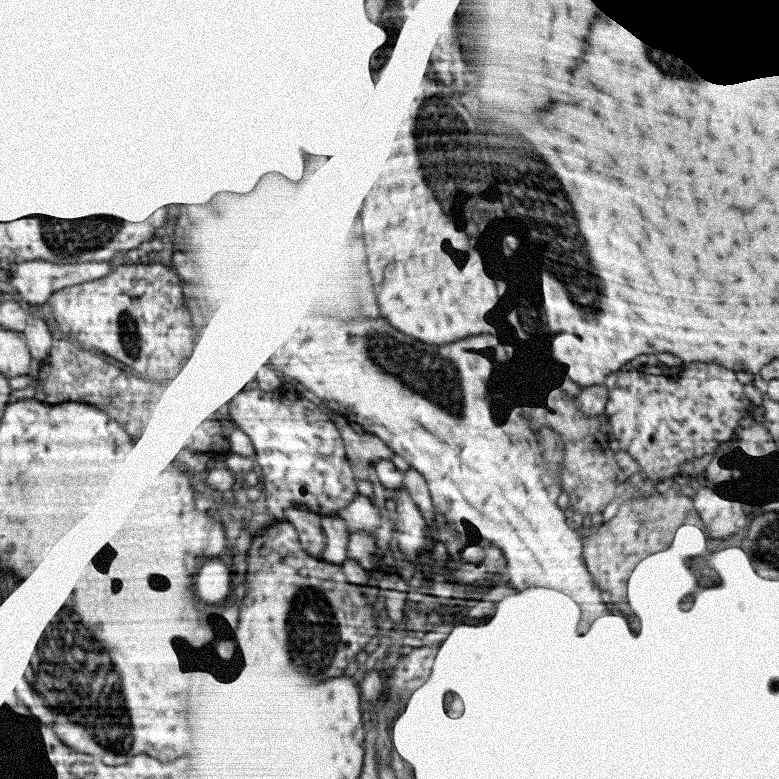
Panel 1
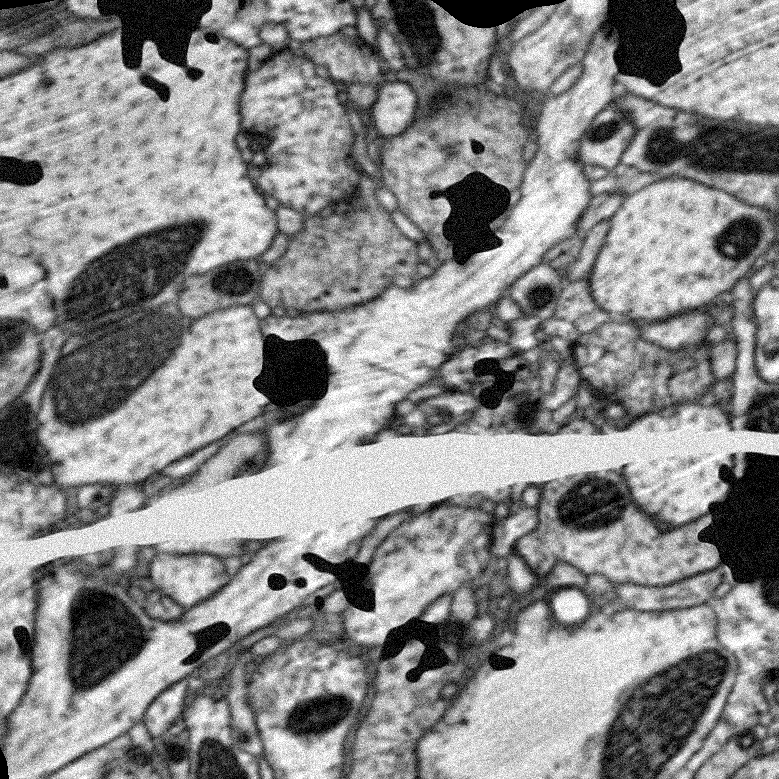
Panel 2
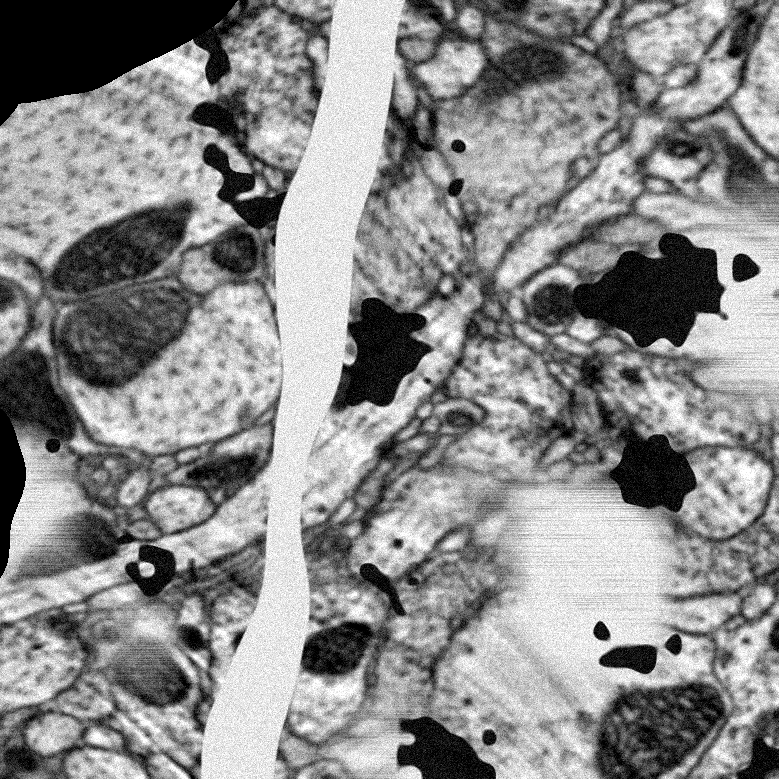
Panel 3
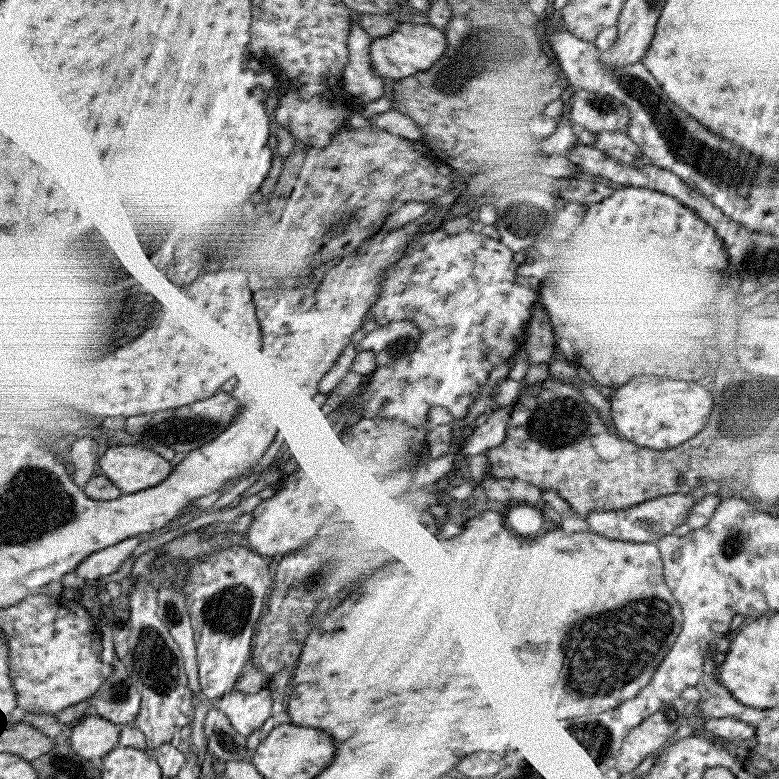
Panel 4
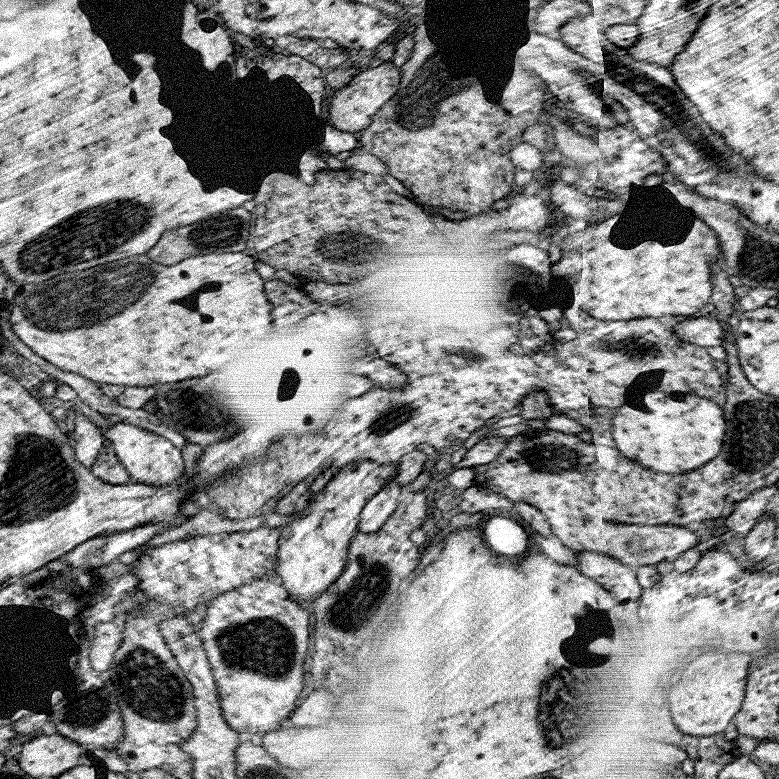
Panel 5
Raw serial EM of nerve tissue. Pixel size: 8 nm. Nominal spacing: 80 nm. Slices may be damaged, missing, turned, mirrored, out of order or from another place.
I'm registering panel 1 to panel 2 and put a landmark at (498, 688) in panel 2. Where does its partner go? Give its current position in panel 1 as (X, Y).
(159, 497)

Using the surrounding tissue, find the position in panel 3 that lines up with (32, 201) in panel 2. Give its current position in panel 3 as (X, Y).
(40, 172)

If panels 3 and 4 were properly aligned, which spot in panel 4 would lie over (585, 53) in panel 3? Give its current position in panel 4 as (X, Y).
(529, 32)

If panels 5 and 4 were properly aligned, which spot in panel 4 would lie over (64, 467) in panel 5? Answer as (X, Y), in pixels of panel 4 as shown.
(58, 492)

